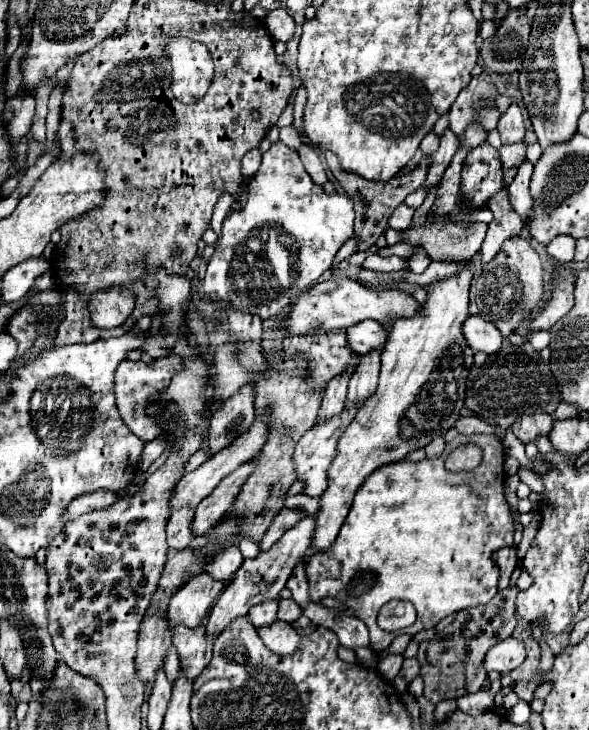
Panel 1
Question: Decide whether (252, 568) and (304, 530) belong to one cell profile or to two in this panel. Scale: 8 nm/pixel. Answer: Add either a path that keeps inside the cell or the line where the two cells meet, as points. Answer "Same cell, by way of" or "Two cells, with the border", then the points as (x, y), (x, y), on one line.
Same cell, by way of (281, 548)

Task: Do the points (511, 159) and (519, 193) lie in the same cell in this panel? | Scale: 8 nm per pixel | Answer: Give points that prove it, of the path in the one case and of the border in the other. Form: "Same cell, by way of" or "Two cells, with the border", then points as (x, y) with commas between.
Two cells, with the border (506, 188), (514, 181), (515, 175), (517, 174), (518, 168), (522, 165), (522, 162), (525, 162), (527, 160)

